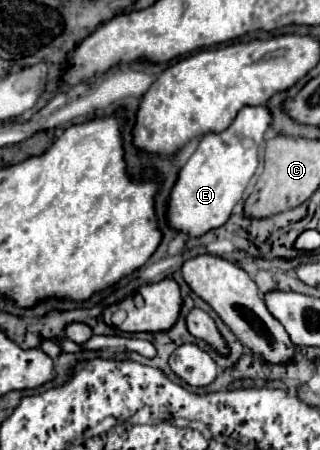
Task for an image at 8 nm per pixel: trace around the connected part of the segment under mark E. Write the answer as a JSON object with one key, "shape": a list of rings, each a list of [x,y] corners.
{"shape":[[[242,107],[226,131],[208,133],[200,139],[198,149],[178,171],[170,191],[166,221],[174,231],[200,237],[228,221],[232,207],[242,201],[242,193],[256,173],[258,147],[268,125],[270,113],[266,107]]]}

